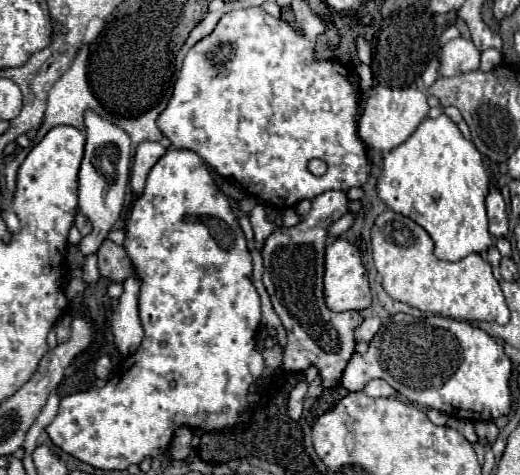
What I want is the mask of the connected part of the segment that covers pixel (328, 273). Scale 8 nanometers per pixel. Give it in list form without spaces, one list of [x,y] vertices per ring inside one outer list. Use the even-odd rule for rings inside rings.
[[[336,239],[326,247],[326,261],[324,261],[324,299],[330,311],[362,311],[372,303],[370,285],[366,267],[362,265],[362,257],[356,245],[348,243],[346,239]]]

